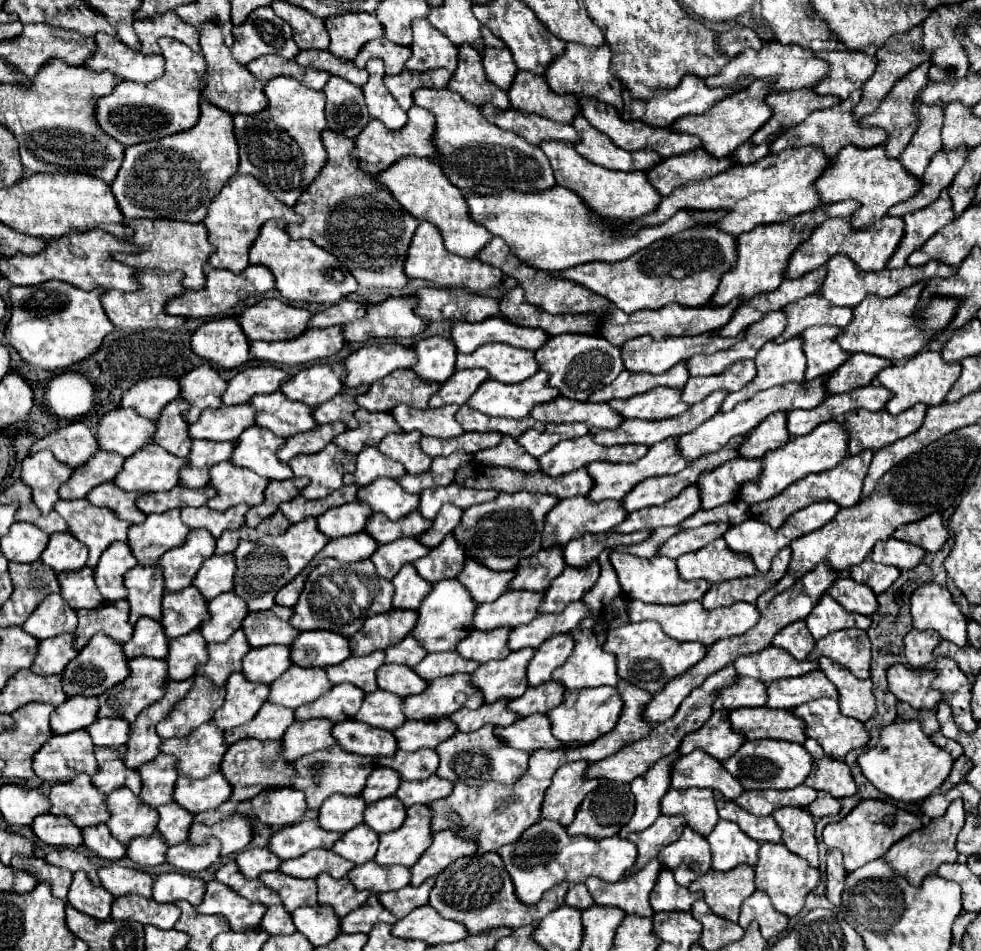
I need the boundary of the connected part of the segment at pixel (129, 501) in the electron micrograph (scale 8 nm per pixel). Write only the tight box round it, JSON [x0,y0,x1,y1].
[87,482,145,524]

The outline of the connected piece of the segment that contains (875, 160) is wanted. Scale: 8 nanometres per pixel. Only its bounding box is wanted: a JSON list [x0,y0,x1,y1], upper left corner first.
[815,146,921,228]

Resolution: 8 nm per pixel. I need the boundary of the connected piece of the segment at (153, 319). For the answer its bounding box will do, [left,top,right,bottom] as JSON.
[101,268,183,330]

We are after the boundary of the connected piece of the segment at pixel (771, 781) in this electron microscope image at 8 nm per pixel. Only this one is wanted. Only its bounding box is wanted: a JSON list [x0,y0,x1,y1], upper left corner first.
[723,740,811,790]

